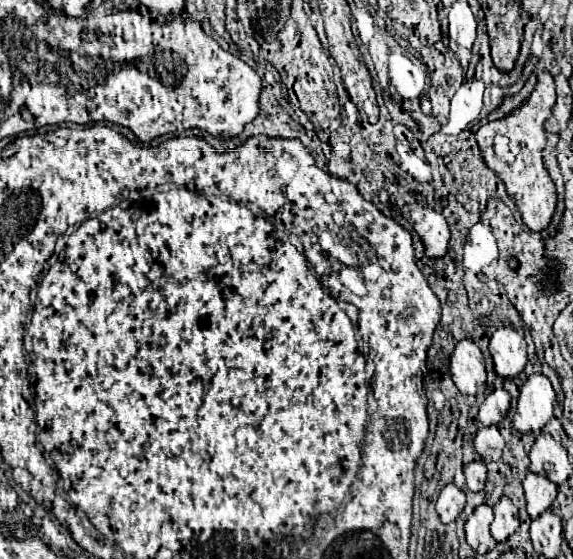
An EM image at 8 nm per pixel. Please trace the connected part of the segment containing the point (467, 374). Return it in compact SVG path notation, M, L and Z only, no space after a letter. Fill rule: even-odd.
M459 340L451 354L451 378L455 386L467 394L475 396L485 390L485 360L479 346L473 340Z

